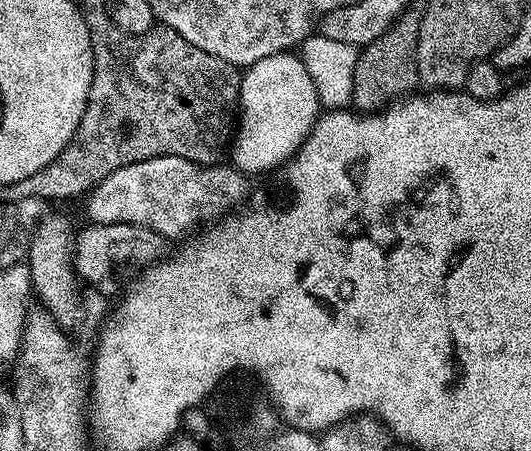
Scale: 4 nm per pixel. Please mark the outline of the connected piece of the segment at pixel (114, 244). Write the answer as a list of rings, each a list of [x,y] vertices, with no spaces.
[[[89,223],[78,230],[75,235],[73,249],[73,269],[82,280],[85,279],[98,292],[113,291],[117,283],[113,274],[124,263],[141,263],[148,265],[156,263],[166,254],[166,244],[161,236],[155,234],[150,227],[140,227],[130,223]]]

